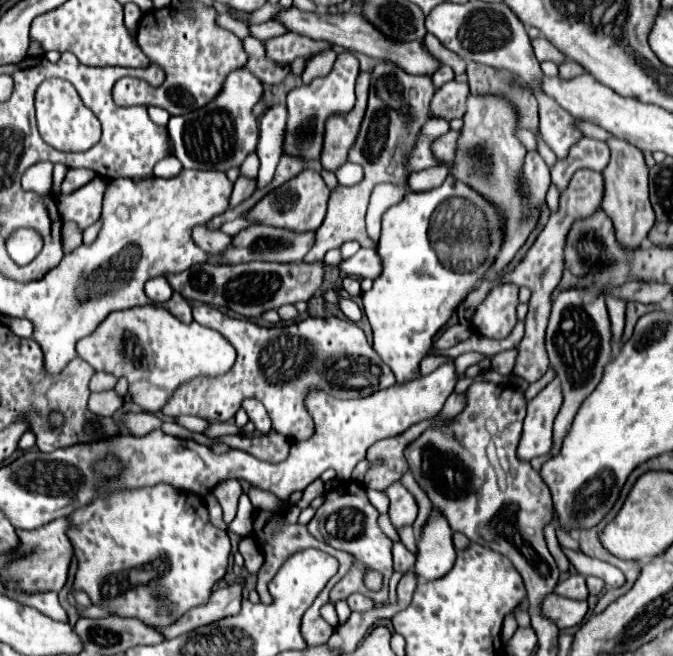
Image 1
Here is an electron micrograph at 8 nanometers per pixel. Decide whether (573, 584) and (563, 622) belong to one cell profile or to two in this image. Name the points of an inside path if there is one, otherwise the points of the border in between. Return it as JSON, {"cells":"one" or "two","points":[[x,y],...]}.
{"cells":"two","points":[[554,592],[558,595],[561,595],[562,597],[569,597],[570,599],[575,600],[586,600]]}

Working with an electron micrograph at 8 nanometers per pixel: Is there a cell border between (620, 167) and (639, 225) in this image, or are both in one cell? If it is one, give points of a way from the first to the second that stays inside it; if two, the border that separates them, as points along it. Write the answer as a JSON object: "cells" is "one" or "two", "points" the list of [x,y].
{"cells":"one","points":[[640,224]]}

